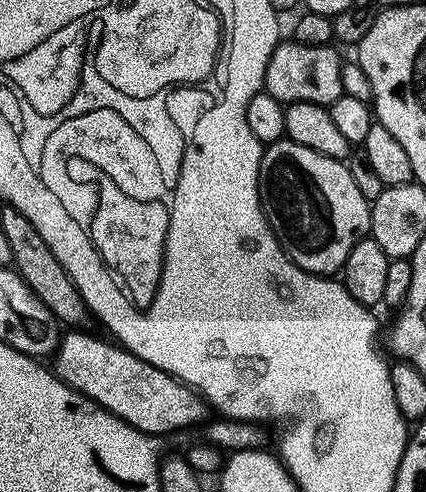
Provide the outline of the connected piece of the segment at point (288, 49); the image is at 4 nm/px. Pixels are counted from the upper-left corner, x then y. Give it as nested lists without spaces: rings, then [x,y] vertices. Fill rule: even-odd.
[[[293,41],[279,42],[274,48],[266,70],[265,91],[276,97],[283,105],[292,103],[320,103],[329,105],[343,95],[339,75],[340,60],[333,46],[317,47],[300,45]]]

